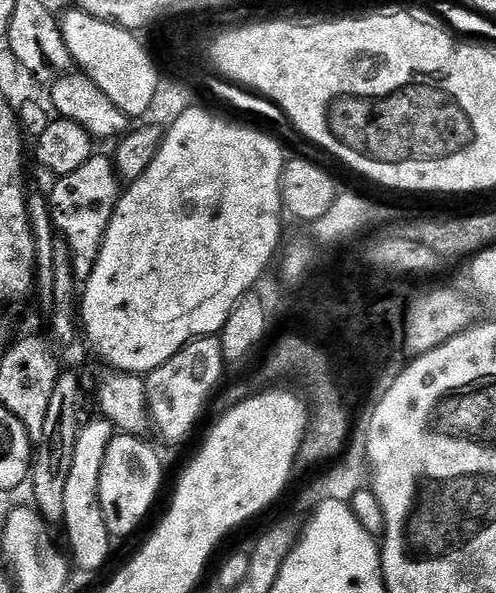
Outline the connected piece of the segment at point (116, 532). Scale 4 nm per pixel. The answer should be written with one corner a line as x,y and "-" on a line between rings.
123,434
113,435
108,448
116,454
106,454
106,472
100,472
98,498
106,526
113,538
128,536
148,516
156,495
160,492
160,483
164,480
164,468
160,465
160,456
147,444
147,439

